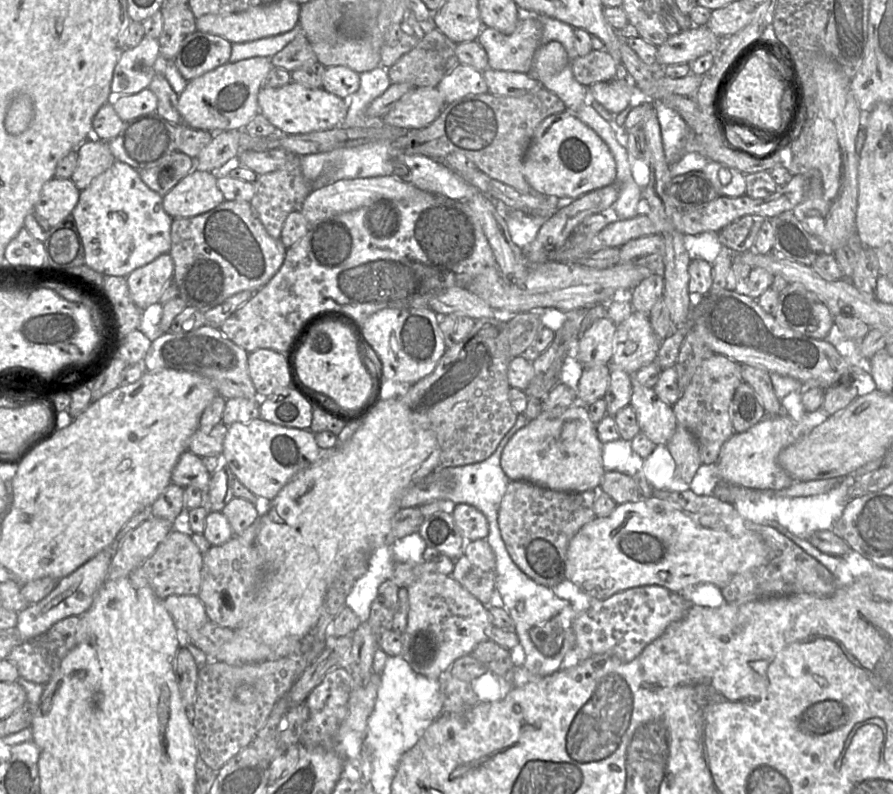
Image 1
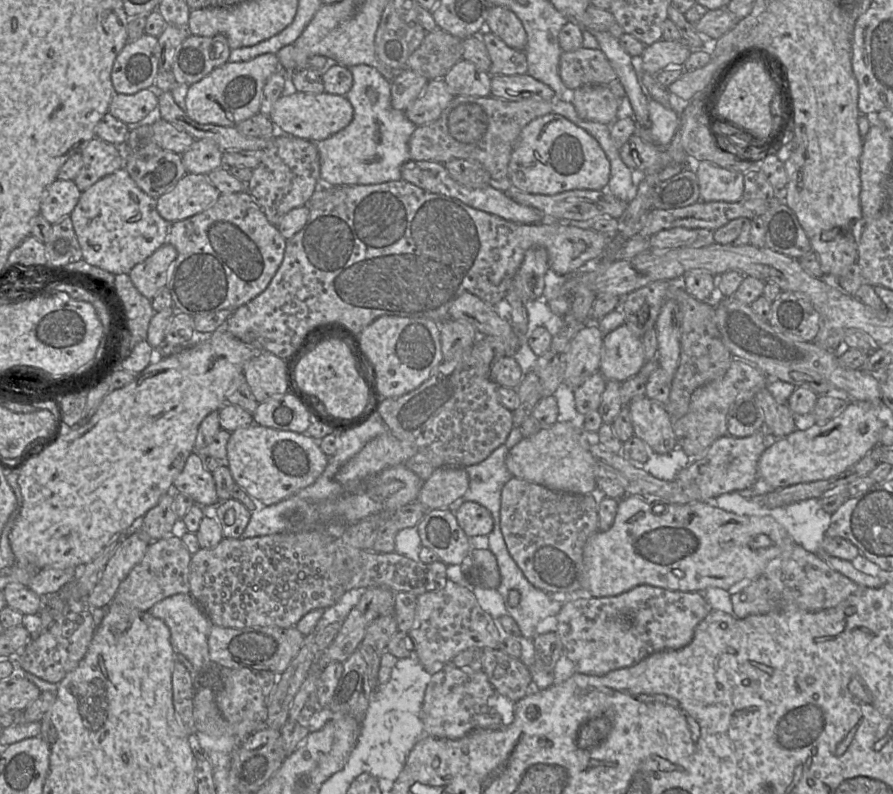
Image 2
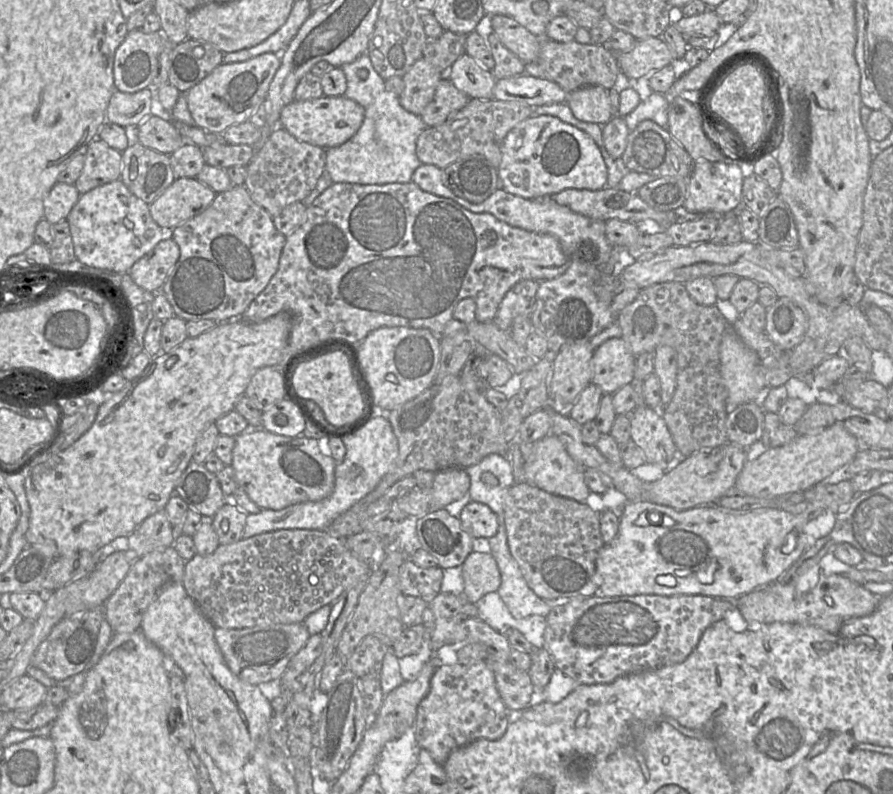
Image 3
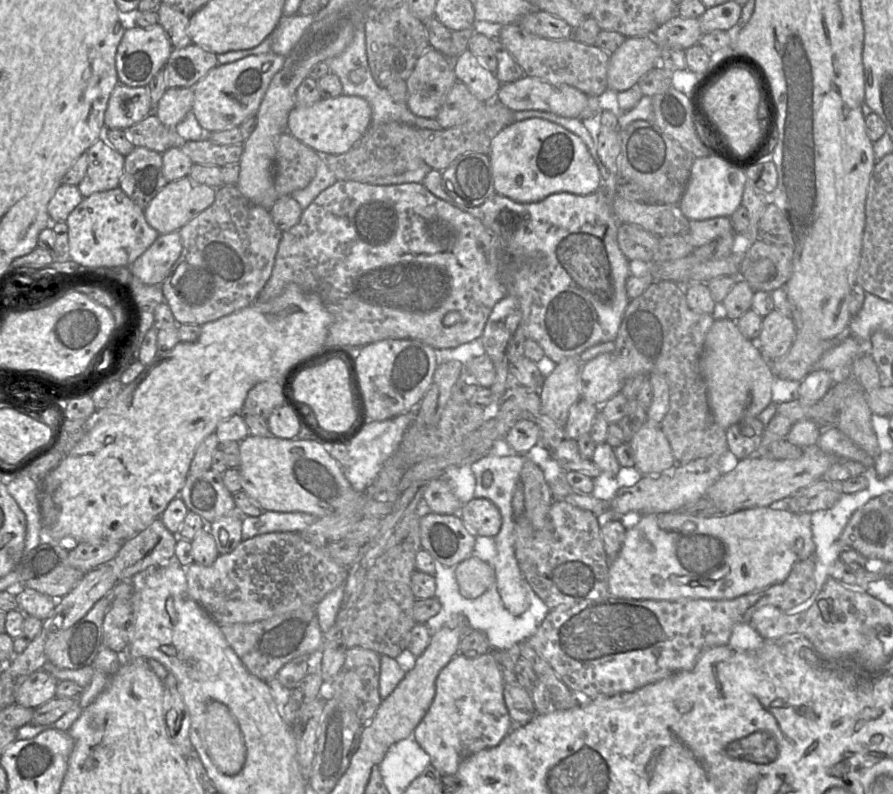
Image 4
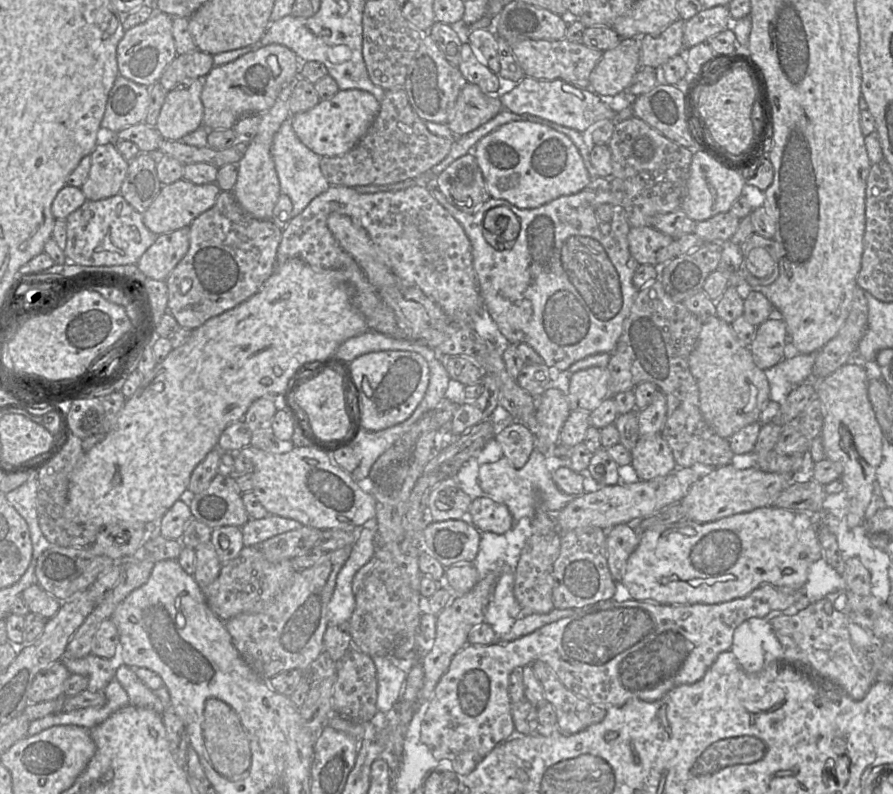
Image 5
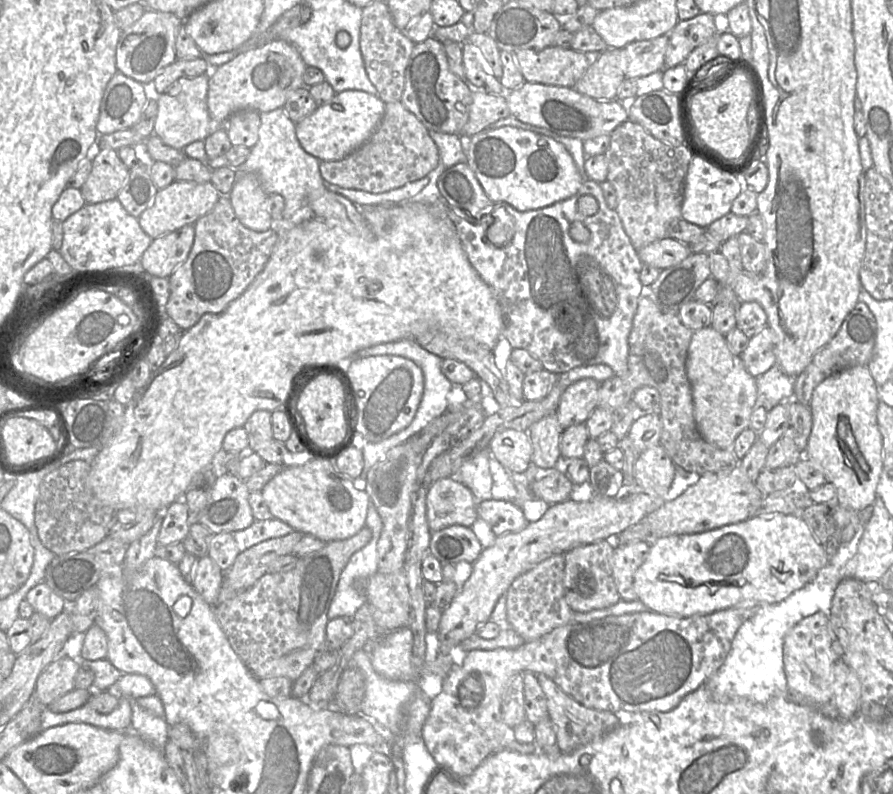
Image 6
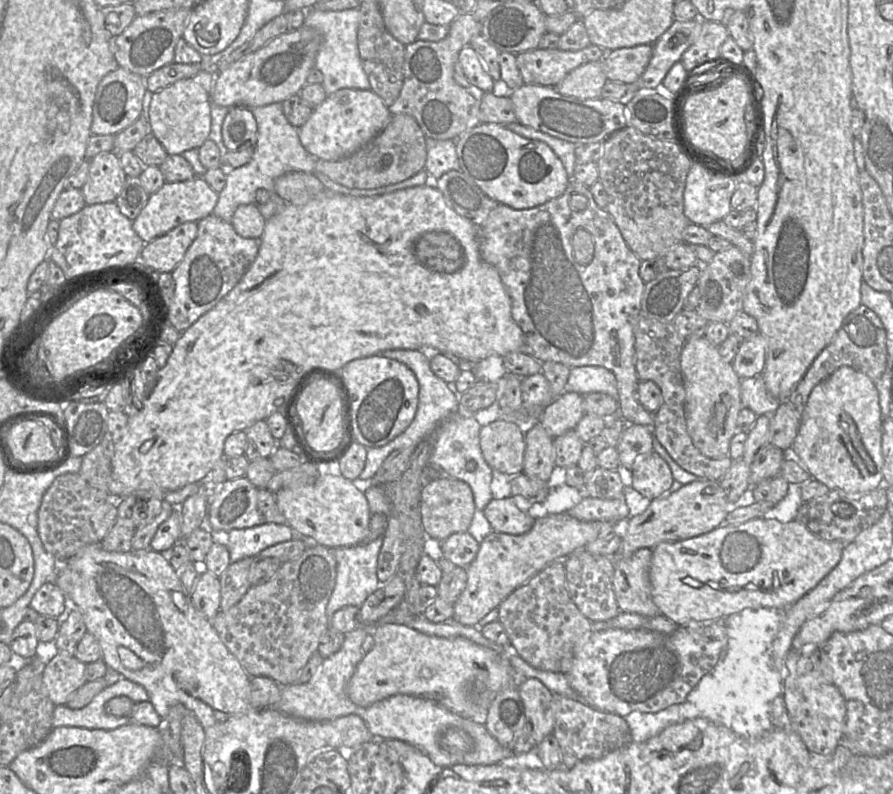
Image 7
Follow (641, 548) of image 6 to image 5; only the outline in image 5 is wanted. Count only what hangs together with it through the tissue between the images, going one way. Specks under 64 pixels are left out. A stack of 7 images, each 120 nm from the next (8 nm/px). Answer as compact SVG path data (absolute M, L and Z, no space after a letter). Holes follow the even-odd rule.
M619 524L607 530L608 566L613 579L620 583L629 557L639 544L640 533L633 524Z

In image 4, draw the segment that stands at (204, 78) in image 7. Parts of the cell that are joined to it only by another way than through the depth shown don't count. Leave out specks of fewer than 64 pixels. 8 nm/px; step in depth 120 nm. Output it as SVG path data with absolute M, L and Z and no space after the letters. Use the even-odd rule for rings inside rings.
M168 87L152 112L164 125L175 128L185 115L192 110L193 100L193 88Z

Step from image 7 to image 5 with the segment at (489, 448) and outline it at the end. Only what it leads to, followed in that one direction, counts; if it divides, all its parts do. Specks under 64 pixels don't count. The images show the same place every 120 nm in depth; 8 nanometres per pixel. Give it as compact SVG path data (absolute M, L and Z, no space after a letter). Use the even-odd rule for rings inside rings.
M516 420L499 432L494 439L500 444L504 457L516 469L521 469L536 449L536 438L533 433L524 423Z

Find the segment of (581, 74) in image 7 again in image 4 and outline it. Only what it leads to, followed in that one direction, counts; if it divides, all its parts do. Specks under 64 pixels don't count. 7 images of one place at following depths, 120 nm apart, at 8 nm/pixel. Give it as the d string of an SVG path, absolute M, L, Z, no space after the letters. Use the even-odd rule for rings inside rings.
M651 36L628 37L610 54L607 85L615 92L637 86L639 80L660 65L661 47Z

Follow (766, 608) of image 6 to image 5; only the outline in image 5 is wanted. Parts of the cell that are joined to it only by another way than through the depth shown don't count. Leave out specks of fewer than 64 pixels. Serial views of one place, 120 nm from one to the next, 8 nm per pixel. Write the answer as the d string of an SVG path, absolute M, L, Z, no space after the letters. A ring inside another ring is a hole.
M824 557L809 567L807 581L801 589L801 597L786 610L771 613L783 613L783 615L797 613L811 603L823 599L827 594L846 588L842 575L823 559ZM768 617L750 618L750 619L746 620L745 622L743 622L740 626L738 626L734 632L733 644L732 644L732 647L730 650L736 656L737 661L739 662L741 668L745 672L750 673L750 674L755 674L755 673L761 672L774 661L783 659L786 662L791 662L791 661L788 661L784 657L783 647L782 647L781 643L779 642L779 640L777 639Z

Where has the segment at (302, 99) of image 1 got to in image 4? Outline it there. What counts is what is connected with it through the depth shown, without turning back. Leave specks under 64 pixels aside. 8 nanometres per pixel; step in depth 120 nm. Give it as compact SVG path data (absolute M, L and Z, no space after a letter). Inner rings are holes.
M341 94L336 98L321 99L309 107L295 107L288 116L287 132L322 156L348 152L367 132L371 125L372 109L359 96Z

